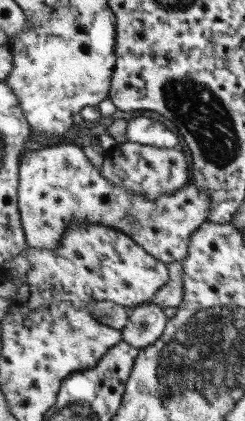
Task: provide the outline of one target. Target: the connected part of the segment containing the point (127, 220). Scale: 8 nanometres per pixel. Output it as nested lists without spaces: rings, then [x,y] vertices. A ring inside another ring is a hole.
[[[66,144],[43,147],[22,154],[20,165],[20,210],[22,223],[26,231],[29,247],[38,249],[58,249],[68,226],[75,221],[82,225],[88,222],[103,223],[118,231],[123,231],[137,241],[145,250],[150,251],[155,258],[167,264],[184,260],[188,255],[191,235],[208,220],[210,213],[210,196],[206,190],[200,190],[196,180],[173,194],[162,194],[159,198],[148,198],[146,194],[137,196],[126,186],[118,186],[102,175],[102,171],[87,158],[83,147]]]

